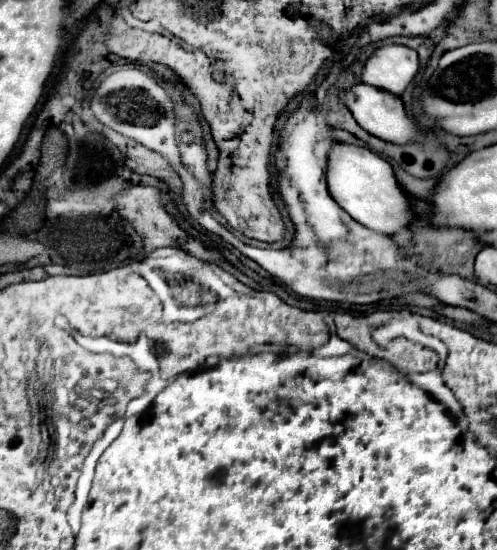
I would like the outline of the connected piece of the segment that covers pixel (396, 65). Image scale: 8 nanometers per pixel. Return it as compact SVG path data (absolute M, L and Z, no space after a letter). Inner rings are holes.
M388 44L378 48L366 62L362 80L374 88L402 96L406 88L414 82L420 70L418 54L412 48Z

